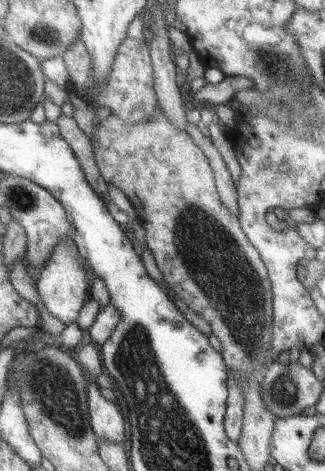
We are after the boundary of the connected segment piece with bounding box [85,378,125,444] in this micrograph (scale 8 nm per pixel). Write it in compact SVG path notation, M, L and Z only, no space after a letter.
M89 378L85 386L89 426L99 440L123 444L125 434L123 434L123 416L119 412L119 406L105 400L97 388L99 386L93 382L93 378Z

